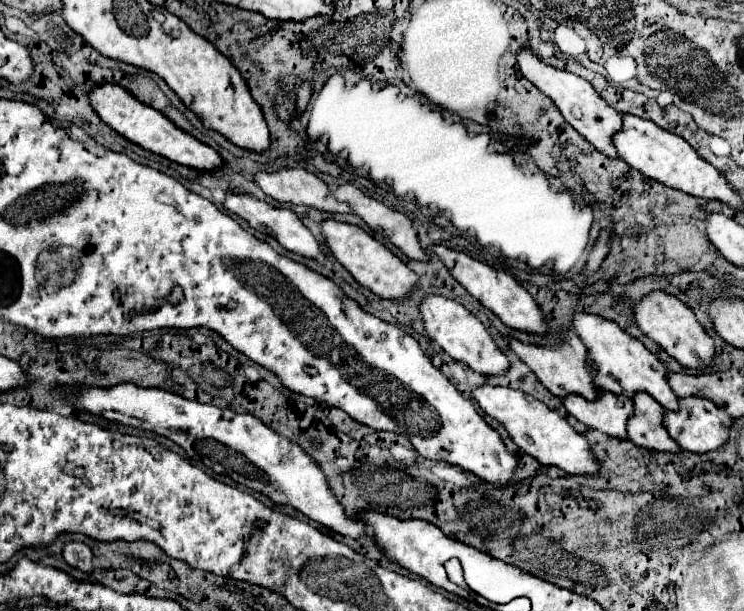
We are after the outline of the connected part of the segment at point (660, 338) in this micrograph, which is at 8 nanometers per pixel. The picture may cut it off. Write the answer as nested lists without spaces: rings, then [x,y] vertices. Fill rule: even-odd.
[[[651,291],[633,305],[633,315],[637,327],[659,347],[663,347],[671,357],[675,357],[683,367],[703,369],[713,359],[715,355],[713,339],[709,339],[709,335],[703,331],[693,311],[675,295],[669,295],[665,291]]]

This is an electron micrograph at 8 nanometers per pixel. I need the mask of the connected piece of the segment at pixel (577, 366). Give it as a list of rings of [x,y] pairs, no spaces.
[[[563,329],[561,331],[565,341],[559,341],[555,347],[547,347],[547,345],[535,345],[535,343],[521,343],[515,339],[509,339],[509,347],[515,355],[519,355],[519,359],[523,363],[527,363],[527,367],[531,367],[531,371],[535,371],[537,379],[557,397],[565,397],[569,393],[577,393],[585,399],[595,399],[597,393],[597,385],[593,383],[591,371],[585,367],[585,355],[587,349],[583,347],[581,339],[571,331],[571,329]]]

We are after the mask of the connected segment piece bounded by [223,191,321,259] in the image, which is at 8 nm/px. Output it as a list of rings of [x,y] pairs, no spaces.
[[[229,191],[223,199],[223,207],[235,215],[239,215],[241,219],[245,219],[253,229],[265,233],[265,235],[271,235],[275,237],[285,249],[293,251],[293,253],[299,253],[299,255],[305,255],[305,257],[311,257],[315,259],[321,249],[315,241],[315,237],[309,233],[309,229],[301,223],[301,219],[291,211],[291,209],[283,209],[283,207],[273,207],[269,205],[267,201],[261,201],[249,193],[237,193],[237,191]]]

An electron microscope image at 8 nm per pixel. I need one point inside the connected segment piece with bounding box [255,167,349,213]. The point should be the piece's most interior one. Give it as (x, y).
(298, 186)

